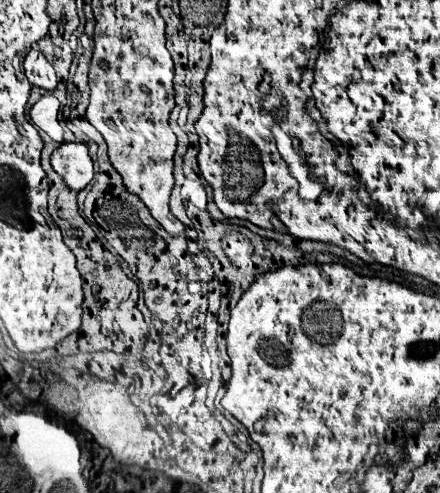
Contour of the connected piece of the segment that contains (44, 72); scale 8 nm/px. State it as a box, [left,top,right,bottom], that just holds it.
[24,47,56,91]

